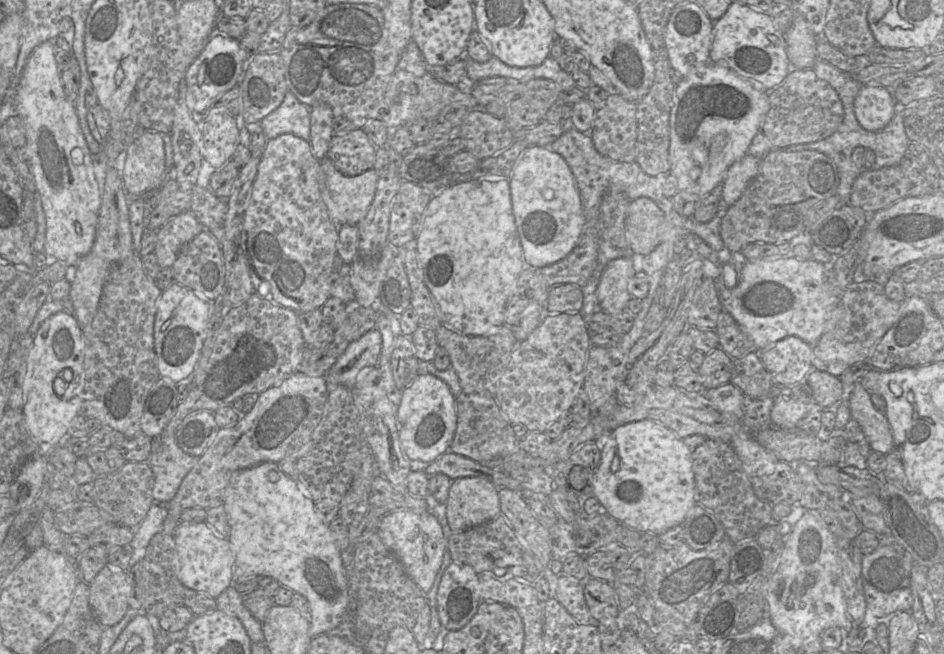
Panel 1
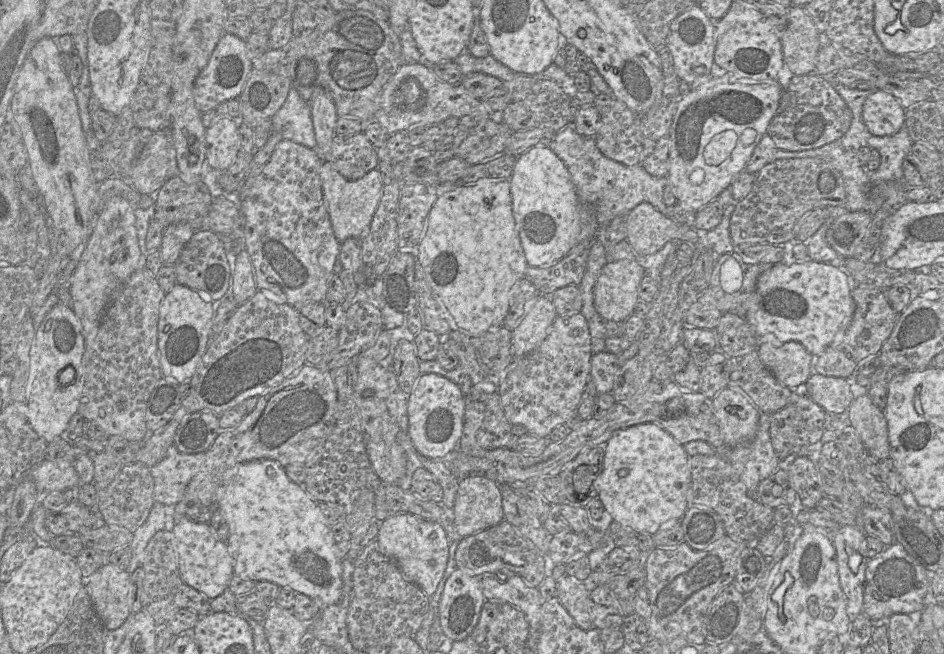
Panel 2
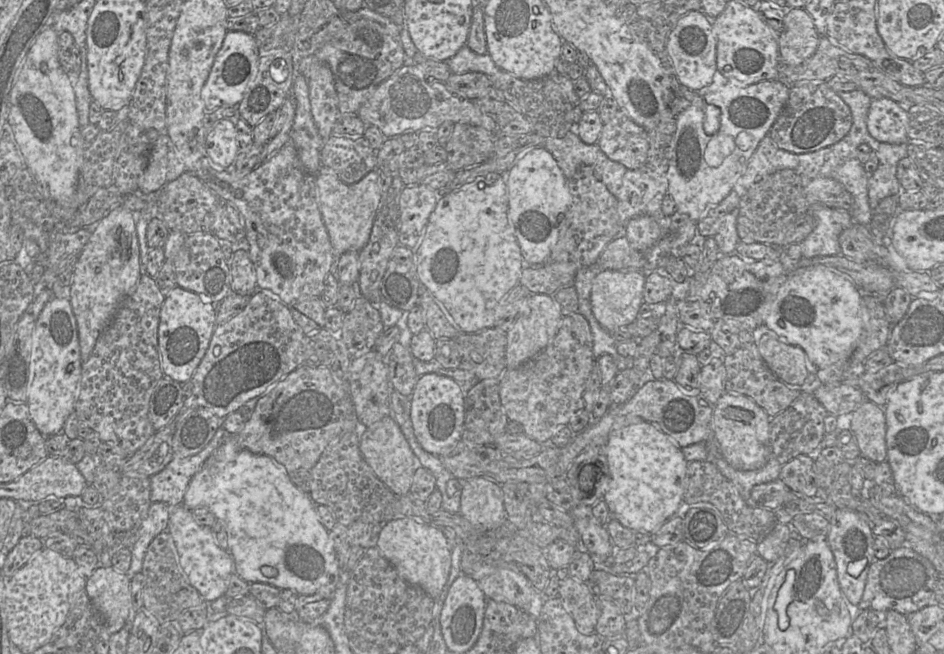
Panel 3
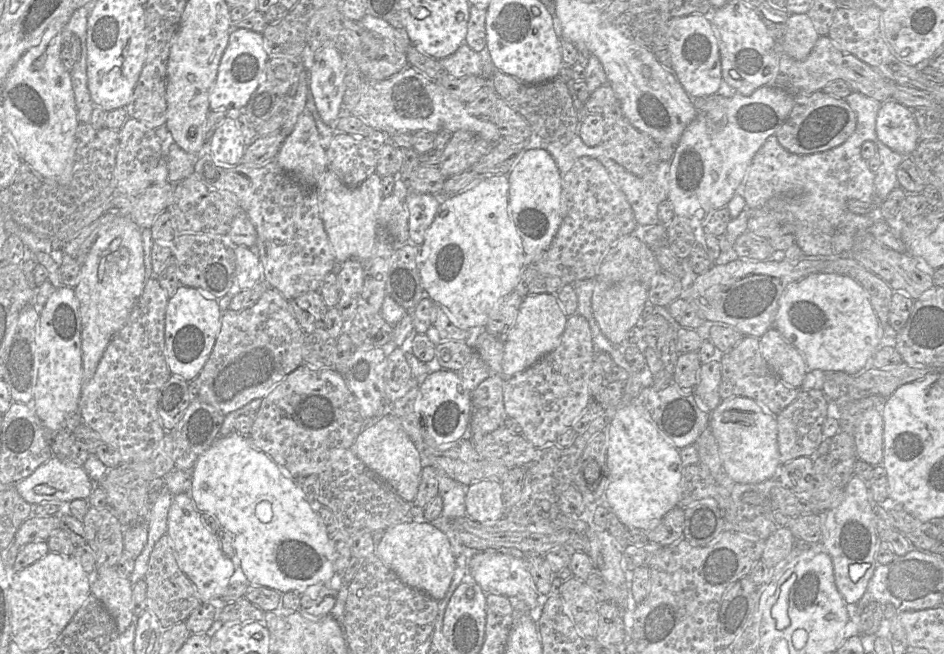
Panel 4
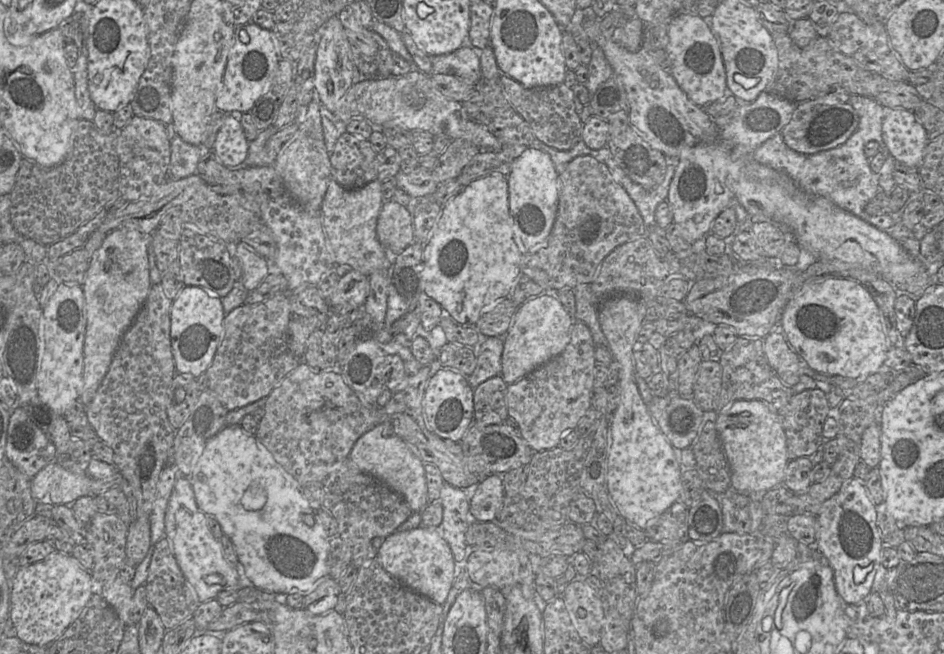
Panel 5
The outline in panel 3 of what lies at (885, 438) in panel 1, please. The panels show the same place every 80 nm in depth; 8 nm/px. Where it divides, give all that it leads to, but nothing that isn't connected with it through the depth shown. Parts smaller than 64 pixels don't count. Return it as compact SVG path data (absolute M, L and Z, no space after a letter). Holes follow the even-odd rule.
M869 400L864 401L851 413L850 430L856 436L861 456L876 463L886 461L886 422L883 408Z

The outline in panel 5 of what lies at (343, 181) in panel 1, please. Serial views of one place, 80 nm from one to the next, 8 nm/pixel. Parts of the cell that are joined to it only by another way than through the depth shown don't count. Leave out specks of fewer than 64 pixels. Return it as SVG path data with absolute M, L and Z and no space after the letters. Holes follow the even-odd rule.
M331 179L320 208L320 217L336 264L350 266L366 276L392 264L391 255L380 244L376 224L383 205L382 183L377 179L358 189L346 189Z

